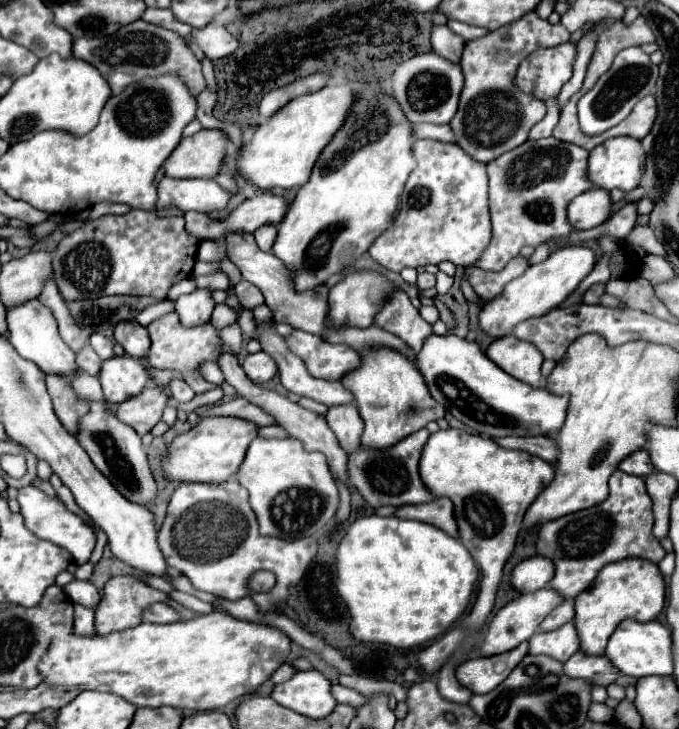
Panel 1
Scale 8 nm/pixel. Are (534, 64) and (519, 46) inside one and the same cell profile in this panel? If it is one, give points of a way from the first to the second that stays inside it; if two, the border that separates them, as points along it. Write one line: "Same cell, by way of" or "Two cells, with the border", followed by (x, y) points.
Two cells, with the border (513, 82), (514, 74), (517, 72), (518, 66), (529, 55), (531, 55), (531, 53), (534, 53), (535, 51), (538, 51), (542, 48), (556, 47)

